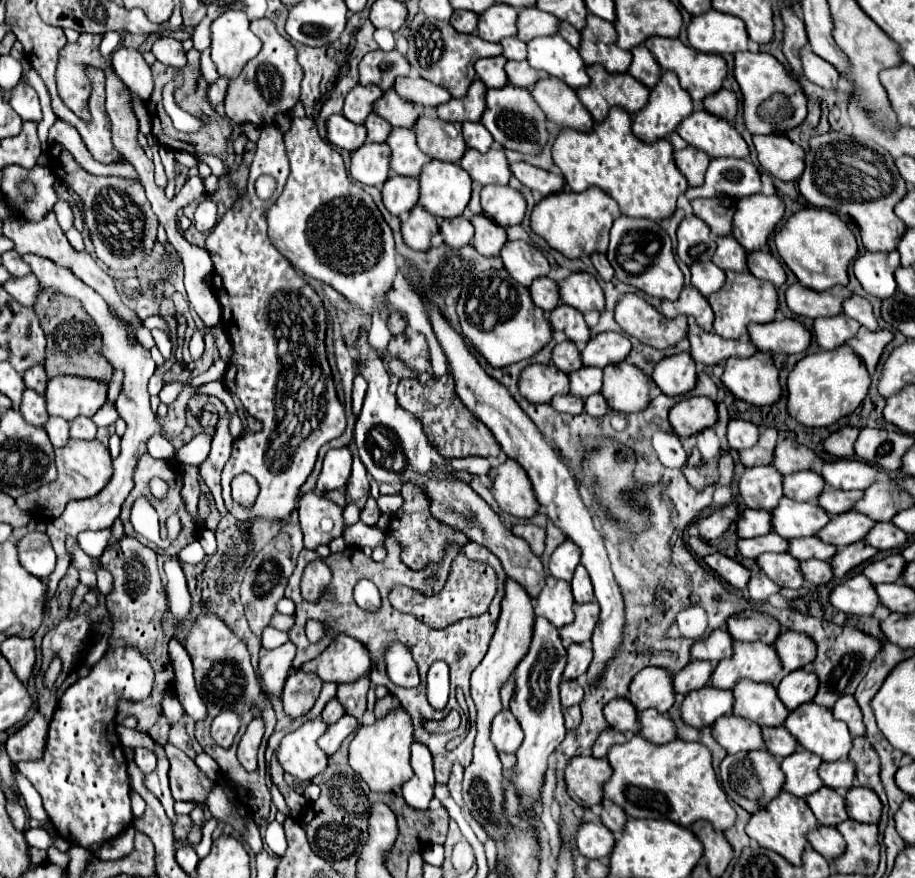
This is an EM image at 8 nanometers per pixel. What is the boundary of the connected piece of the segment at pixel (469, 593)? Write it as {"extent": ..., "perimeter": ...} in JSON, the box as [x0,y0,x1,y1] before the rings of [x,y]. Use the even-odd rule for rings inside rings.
{"extent":[388,553,498,629],"perimeter":[[[458,553],[458,557],[452,561],[450,577],[446,581],[444,589],[438,591],[436,595],[424,597],[410,587],[398,585],[396,589],[392,589],[388,599],[394,609],[404,611],[404,613],[412,613],[434,629],[444,629],[464,617],[476,617],[476,615],[486,613],[488,605],[492,603],[492,599],[496,595],[496,585],[498,585],[498,577],[490,565],[482,565],[480,561],[472,561],[472,559],[464,557],[464,553]]]}

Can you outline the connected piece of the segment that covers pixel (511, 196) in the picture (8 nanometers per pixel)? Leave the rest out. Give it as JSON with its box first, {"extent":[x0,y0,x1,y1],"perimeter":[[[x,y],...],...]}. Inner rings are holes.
{"extent":[480,185,526,227],"perimeter":[[[488,185],[482,189],[480,197],[482,197],[484,215],[490,217],[492,221],[496,221],[498,225],[508,227],[508,225],[516,225],[524,219],[526,199],[522,197],[520,191],[512,189],[510,185],[504,185],[504,187]]]}

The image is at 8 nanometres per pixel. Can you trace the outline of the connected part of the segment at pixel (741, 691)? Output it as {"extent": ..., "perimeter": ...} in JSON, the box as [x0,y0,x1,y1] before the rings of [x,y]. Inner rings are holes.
{"extent":[734,679,788,727],"perimeter":[[[740,679],[734,691],[734,709],[736,717],[750,719],[760,727],[778,727],[784,725],[788,717],[788,709],[778,699],[776,687],[770,683],[754,683],[748,679]]]}

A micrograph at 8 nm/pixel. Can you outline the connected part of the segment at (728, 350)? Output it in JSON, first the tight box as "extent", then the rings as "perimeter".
{"extent":[688,317,756,365],"perimeter":[[[688,317],[688,341],[690,341],[690,353],[696,363],[704,365],[716,365],[720,361],[726,361],[730,357],[750,357],[756,353],[756,347],[746,339],[722,339],[716,333],[704,333],[692,317]]]}

